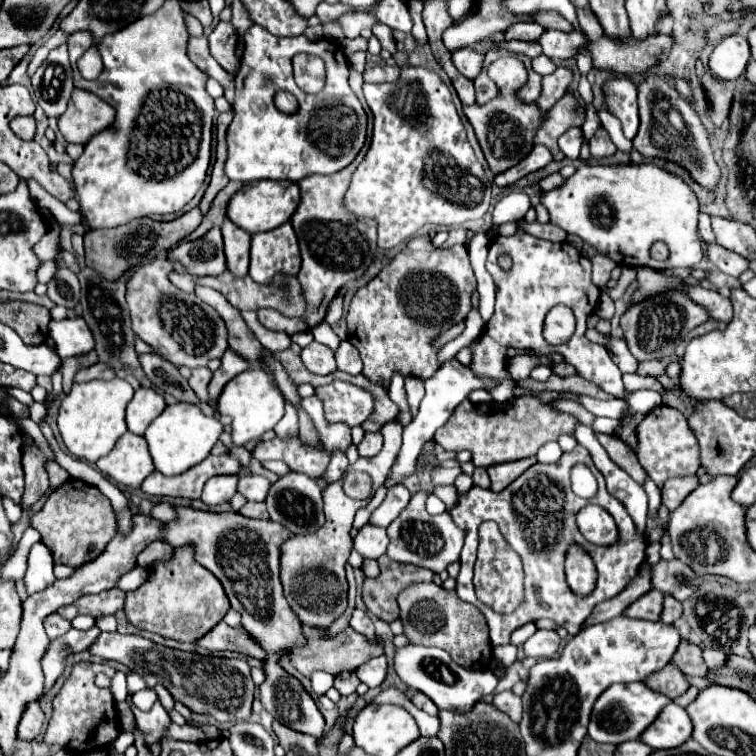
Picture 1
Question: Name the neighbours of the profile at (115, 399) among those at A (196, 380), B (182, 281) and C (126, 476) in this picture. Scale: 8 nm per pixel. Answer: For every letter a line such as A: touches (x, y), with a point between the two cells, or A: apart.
A: apart
B: apart
C: touches (111, 448)

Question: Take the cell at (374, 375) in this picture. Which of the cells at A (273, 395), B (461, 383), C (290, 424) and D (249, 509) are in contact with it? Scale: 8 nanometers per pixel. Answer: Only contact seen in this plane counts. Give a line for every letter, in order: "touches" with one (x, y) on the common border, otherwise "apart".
A: apart
B: touches (433, 374)
C: apart
D: apart

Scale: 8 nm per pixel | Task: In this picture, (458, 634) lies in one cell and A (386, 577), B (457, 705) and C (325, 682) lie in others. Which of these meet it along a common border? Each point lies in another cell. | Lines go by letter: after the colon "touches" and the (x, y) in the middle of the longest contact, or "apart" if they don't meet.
A: touches (402, 591)
B: touches (450, 656)
C: apart

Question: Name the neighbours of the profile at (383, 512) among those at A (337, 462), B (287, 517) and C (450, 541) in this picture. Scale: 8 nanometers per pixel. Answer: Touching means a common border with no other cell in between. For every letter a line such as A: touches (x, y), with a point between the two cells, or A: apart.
A: apart
B: apart
C: touches (400, 511)

